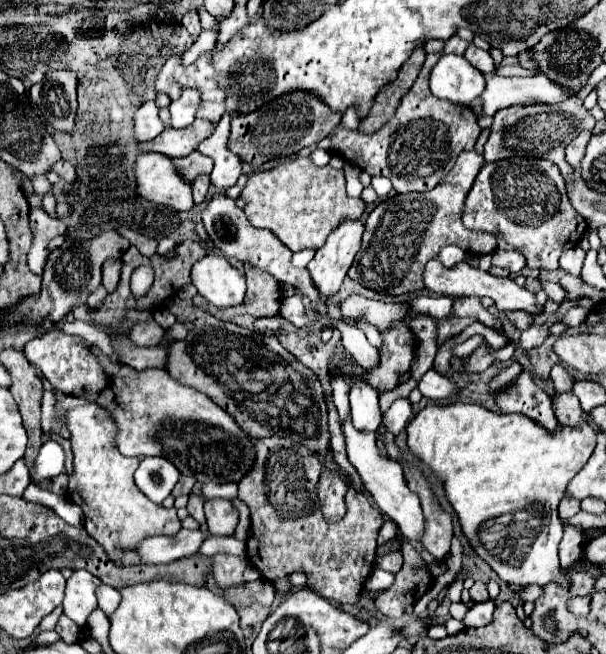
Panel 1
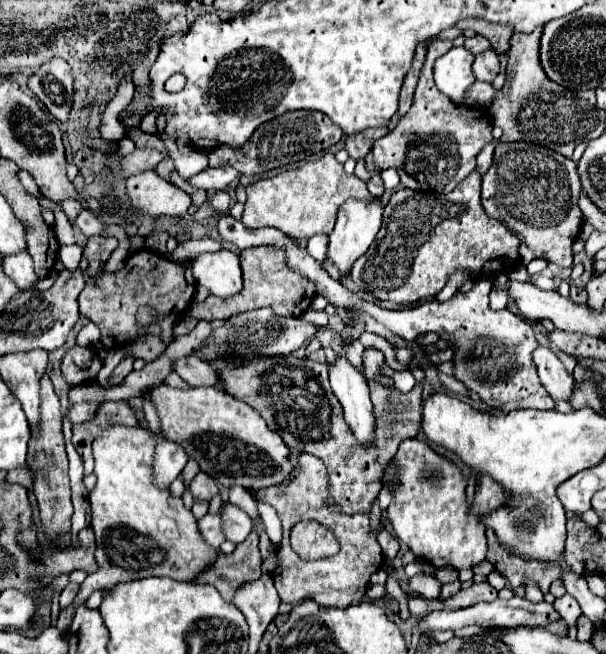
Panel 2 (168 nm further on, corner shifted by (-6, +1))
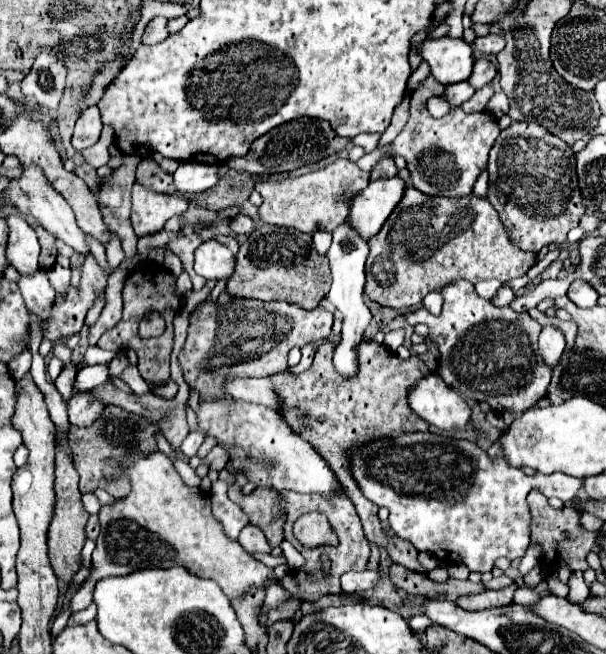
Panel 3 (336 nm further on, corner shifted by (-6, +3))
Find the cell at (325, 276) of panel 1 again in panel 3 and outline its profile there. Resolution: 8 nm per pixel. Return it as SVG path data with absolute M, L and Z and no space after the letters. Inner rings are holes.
M400 178L370 182L360 194L350 202L348 224L360 232L362 240L370 240L378 234L386 218L392 214L394 206L400 202L404 192L404 182Z

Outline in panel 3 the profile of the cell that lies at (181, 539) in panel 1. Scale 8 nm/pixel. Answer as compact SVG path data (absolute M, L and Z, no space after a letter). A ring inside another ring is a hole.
M216 480L212 482L212 492L210 492L210 500L212 500L212 516L222 524L224 534L230 540L238 538L240 528L244 528L248 524L248 516L244 516L244 512L240 510L238 504L234 504L228 496L226 496L226 482L224 480Z

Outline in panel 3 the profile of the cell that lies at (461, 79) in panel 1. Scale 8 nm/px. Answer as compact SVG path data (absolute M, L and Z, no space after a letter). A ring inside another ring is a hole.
M426 38L420 46L420 56L430 64L432 76L444 86L468 80L472 74L472 46L456 38Z

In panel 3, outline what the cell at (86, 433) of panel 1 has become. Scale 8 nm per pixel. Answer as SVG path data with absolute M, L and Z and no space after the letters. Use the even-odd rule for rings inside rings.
M156 450L140 456L140 460L126 468L108 460L104 462L104 478L108 482L126 478L132 490L126 498L114 500L114 504L102 506L98 512L102 532L92 552L92 572L70 600L72 614L84 610L92 602L92 590L100 578L126 576L144 568L182 566L198 578L218 582L228 598L240 596L250 586L266 586L272 570L254 560L236 540L224 536L220 524L212 520L208 494L198 488L188 488L164 452Z

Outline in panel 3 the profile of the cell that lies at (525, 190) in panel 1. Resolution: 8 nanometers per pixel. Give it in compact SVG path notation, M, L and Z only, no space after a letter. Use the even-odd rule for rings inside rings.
M514 122L500 132L490 150L488 200L522 250L540 252L544 246L566 244L566 234L584 216L574 152L564 140L532 122Z

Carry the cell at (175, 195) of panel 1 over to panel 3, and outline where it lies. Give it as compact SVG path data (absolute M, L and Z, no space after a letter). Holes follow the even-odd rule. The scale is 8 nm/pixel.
M140 182L132 186L132 226L138 236L160 232L166 220L186 212L188 200L182 194L160 194Z

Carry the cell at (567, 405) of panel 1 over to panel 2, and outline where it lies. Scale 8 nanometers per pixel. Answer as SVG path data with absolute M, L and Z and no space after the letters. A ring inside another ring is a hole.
M538 346L534 350L534 362L538 376L554 400L568 400L574 390L574 378L566 372L564 364L558 360L556 352L548 346Z

